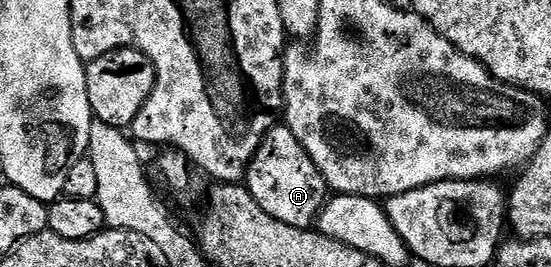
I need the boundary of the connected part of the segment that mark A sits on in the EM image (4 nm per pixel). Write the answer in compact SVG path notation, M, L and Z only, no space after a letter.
M277 123L264 136L263 143L258 147L252 161L246 166L246 187L250 191L250 195L254 195L258 207L262 207L262 211L266 211L266 215L274 215L274 219L278 219L278 223L290 223L290 227L299 229L313 228L317 224L320 212L324 210L324 206L330 200L330 190L326 179L318 171L318 167L314 167L314 161L310 159L310 155L306 155L302 143L298 143L298 139L294 139L294 131L290 131L287 124L284 123Z

